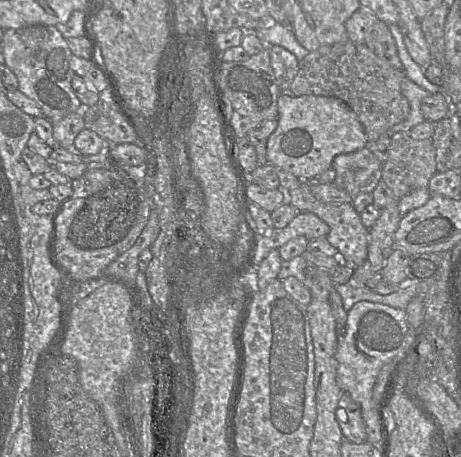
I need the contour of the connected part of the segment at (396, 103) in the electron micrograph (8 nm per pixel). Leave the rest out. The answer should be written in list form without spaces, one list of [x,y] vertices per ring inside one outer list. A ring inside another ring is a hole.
[[[347,40],[310,51],[299,61],[290,90],[294,96],[330,96],[344,101],[362,124],[367,141],[374,142],[409,116],[410,105],[401,92],[401,82],[405,76],[403,69],[391,67],[365,44]]]

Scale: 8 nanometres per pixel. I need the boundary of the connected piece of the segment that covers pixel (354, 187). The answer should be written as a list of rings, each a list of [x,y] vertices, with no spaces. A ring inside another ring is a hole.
[[[364,147],[335,156],[332,168],[336,172],[333,183],[354,198],[360,193],[372,193],[381,180],[383,163]]]

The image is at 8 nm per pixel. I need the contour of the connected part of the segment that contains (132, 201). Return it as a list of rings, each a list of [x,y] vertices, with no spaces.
[[[117,167],[115,168],[121,173],[123,178],[118,181],[113,181],[111,185],[108,186],[106,189],[86,198],[85,204],[72,221],[68,237],[72,241],[72,243],[79,248],[98,249],[114,245],[126,236],[135,221],[137,207],[139,204],[137,184],[134,180],[130,179],[128,175],[125,175]]]

